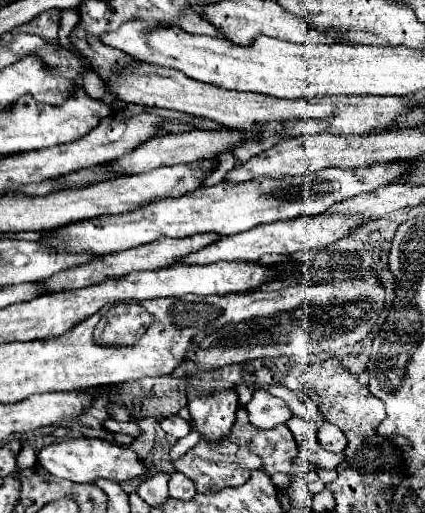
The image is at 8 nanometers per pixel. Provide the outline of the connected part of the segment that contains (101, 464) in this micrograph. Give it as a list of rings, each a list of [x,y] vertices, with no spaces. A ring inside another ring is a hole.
[[[70,437],[64,441],[50,443],[38,453],[36,459],[38,465],[44,467],[50,475],[58,479],[70,479],[74,483],[92,483],[96,477],[106,477],[120,483],[138,477],[146,471],[144,463],[130,447],[122,447],[104,439],[90,439],[90,437]]]

